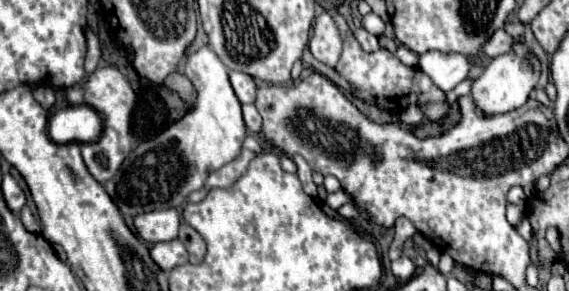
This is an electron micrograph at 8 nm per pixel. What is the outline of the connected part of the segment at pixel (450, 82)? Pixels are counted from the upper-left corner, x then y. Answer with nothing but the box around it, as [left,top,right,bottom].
[418,51,470,91]

